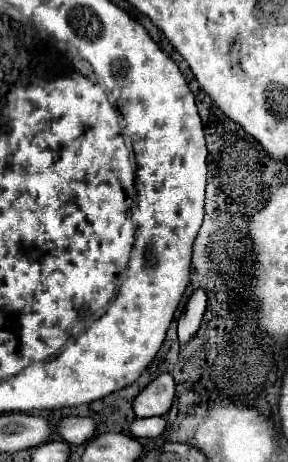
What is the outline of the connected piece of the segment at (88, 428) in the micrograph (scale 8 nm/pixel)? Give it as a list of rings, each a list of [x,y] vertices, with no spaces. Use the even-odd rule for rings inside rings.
[[[70,416],[60,422],[56,432],[70,444],[80,446],[88,442],[96,434],[96,420],[94,418],[80,418],[80,416]]]

